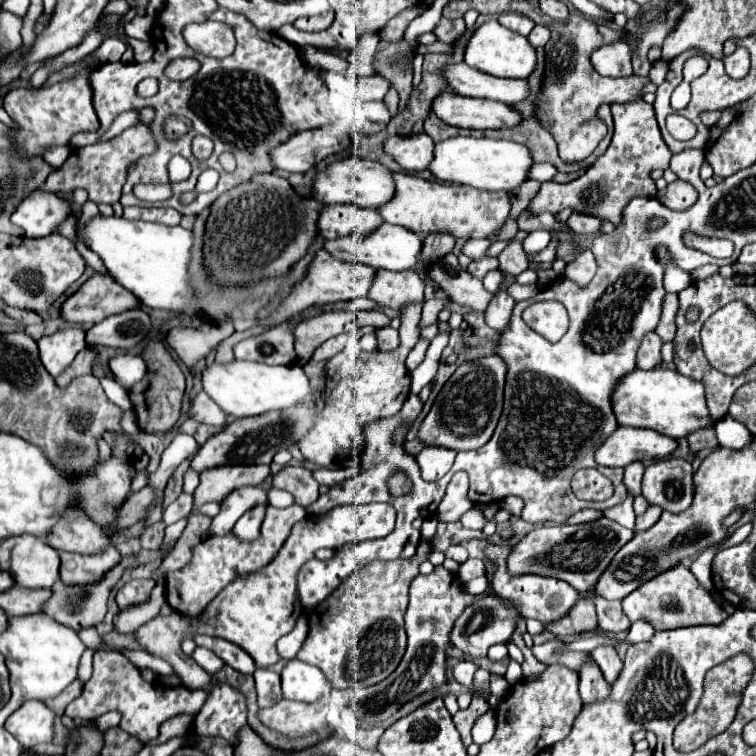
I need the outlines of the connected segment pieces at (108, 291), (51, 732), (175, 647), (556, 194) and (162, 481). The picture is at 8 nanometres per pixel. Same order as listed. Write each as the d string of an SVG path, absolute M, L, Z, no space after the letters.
M95 272L61 308L63 320L73 324L97 324L111 314L121 314L139 306L139 300L109 274Z
M31 700L17 708L5 722L5 728L19 740L23 748L51 744L55 738L57 714L43 702Z
M381 502L361 506L337 506L325 514L305 516L305 520L293 526L285 548L281 548L281 552L277 554L277 560L273 560L273 564L269 564L265 572L257 572L257 576L251 576L249 580L237 580L237 584L225 588L225 592L221 592L221 596L213 602L213 608L209 608L209 612L205 612L201 620L189 620L189 616L181 616L179 612L173 612L165 618L155 616L153 620L149 620L149 624L143 624L137 630L137 642L147 652L165 656L165 660L173 664L173 669L181 676L181 682L187 688L203 688L203 684L210 682L212 677L181 650L181 640L185 636L193 638L197 634L209 634L227 638L229 642L249 652L251 658L257 662L257 668L273 666L281 660L277 652L277 640L293 630L297 618L304 611L297 590L297 574L303 564L315 558L315 552L321 548L337 550L353 542L383 538L393 530L393 526L395 508Z
M639 100L639 102L625 102L625 104L611 104L613 120L615 120L615 132L609 148L603 156L599 156L593 166L585 170L579 178L559 184L559 182L543 182L539 194L533 198L529 210L535 214L541 212L561 212L565 208L571 208L573 212L595 216L601 220L609 220L613 226L619 226L623 222L623 208L629 204L629 200L637 196L655 196L655 180L651 178L651 172L655 168L669 168L671 150L661 138L653 106Z
M175 434L171 444L165 448L165 452L161 454L161 464L157 468L155 474L149 476L149 486L157 488L157 492L161 494L161 490L167 486L167 480L171 478L171 474L175 472L175 468L187 460L191 454L195 454L197 450L197 442L193 436L189 434Z

